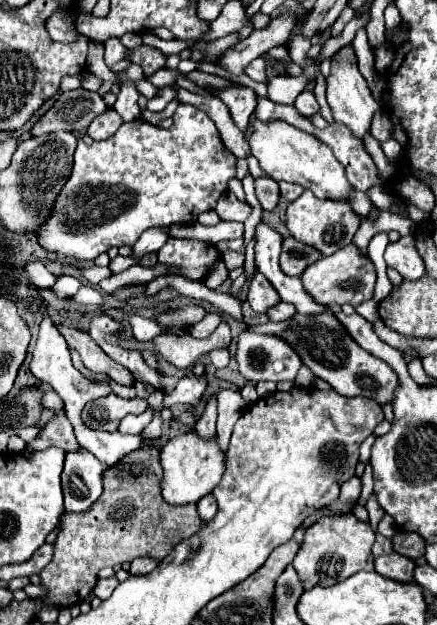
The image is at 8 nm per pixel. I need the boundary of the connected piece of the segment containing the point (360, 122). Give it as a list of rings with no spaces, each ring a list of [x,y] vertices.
[[[343,46],[341,52],[337,54],[337,58],[333,58],[331,74],[327,78],[327,102],[333,110],[335,122],[347,126],[355,138],[363,140],[365,134],[371,130],[371,120],[373,120],[373,114],[379,108],[379,104],[371,96],[371,90],[369,90],[365,78],[357,70],[357,62],[355,62],[351,46]]]

